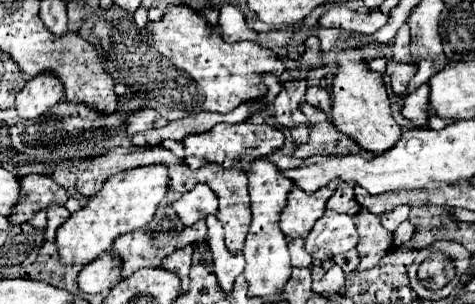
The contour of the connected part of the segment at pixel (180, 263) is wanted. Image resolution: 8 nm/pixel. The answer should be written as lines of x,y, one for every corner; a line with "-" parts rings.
186,245
182,249
176,249
172,255
164,257
162,261
162,267
176,273
184,285
188,281
188,271
190,271
190,265
192,265
192,245

